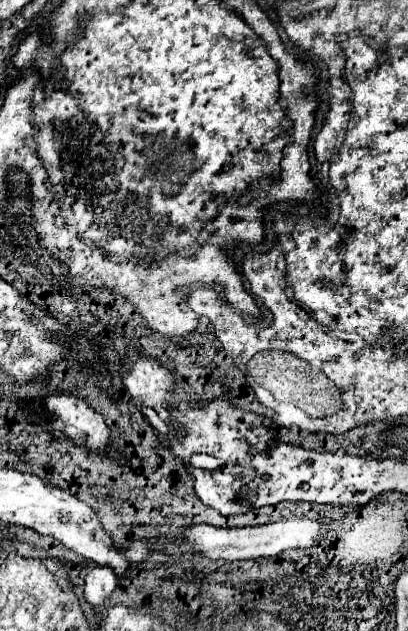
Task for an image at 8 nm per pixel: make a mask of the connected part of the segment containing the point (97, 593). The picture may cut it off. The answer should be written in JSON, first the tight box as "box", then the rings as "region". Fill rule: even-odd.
{"box":[84,567,118,609],"region":[[[108,567],[92,569],[84,581],[84,597],[86,597],[88,605],[94,609],[104,605],[104,601],[112,595],[112,591],[116,587],[116,581],[118,581],[116,575],[112,575],[112,571]]]}

